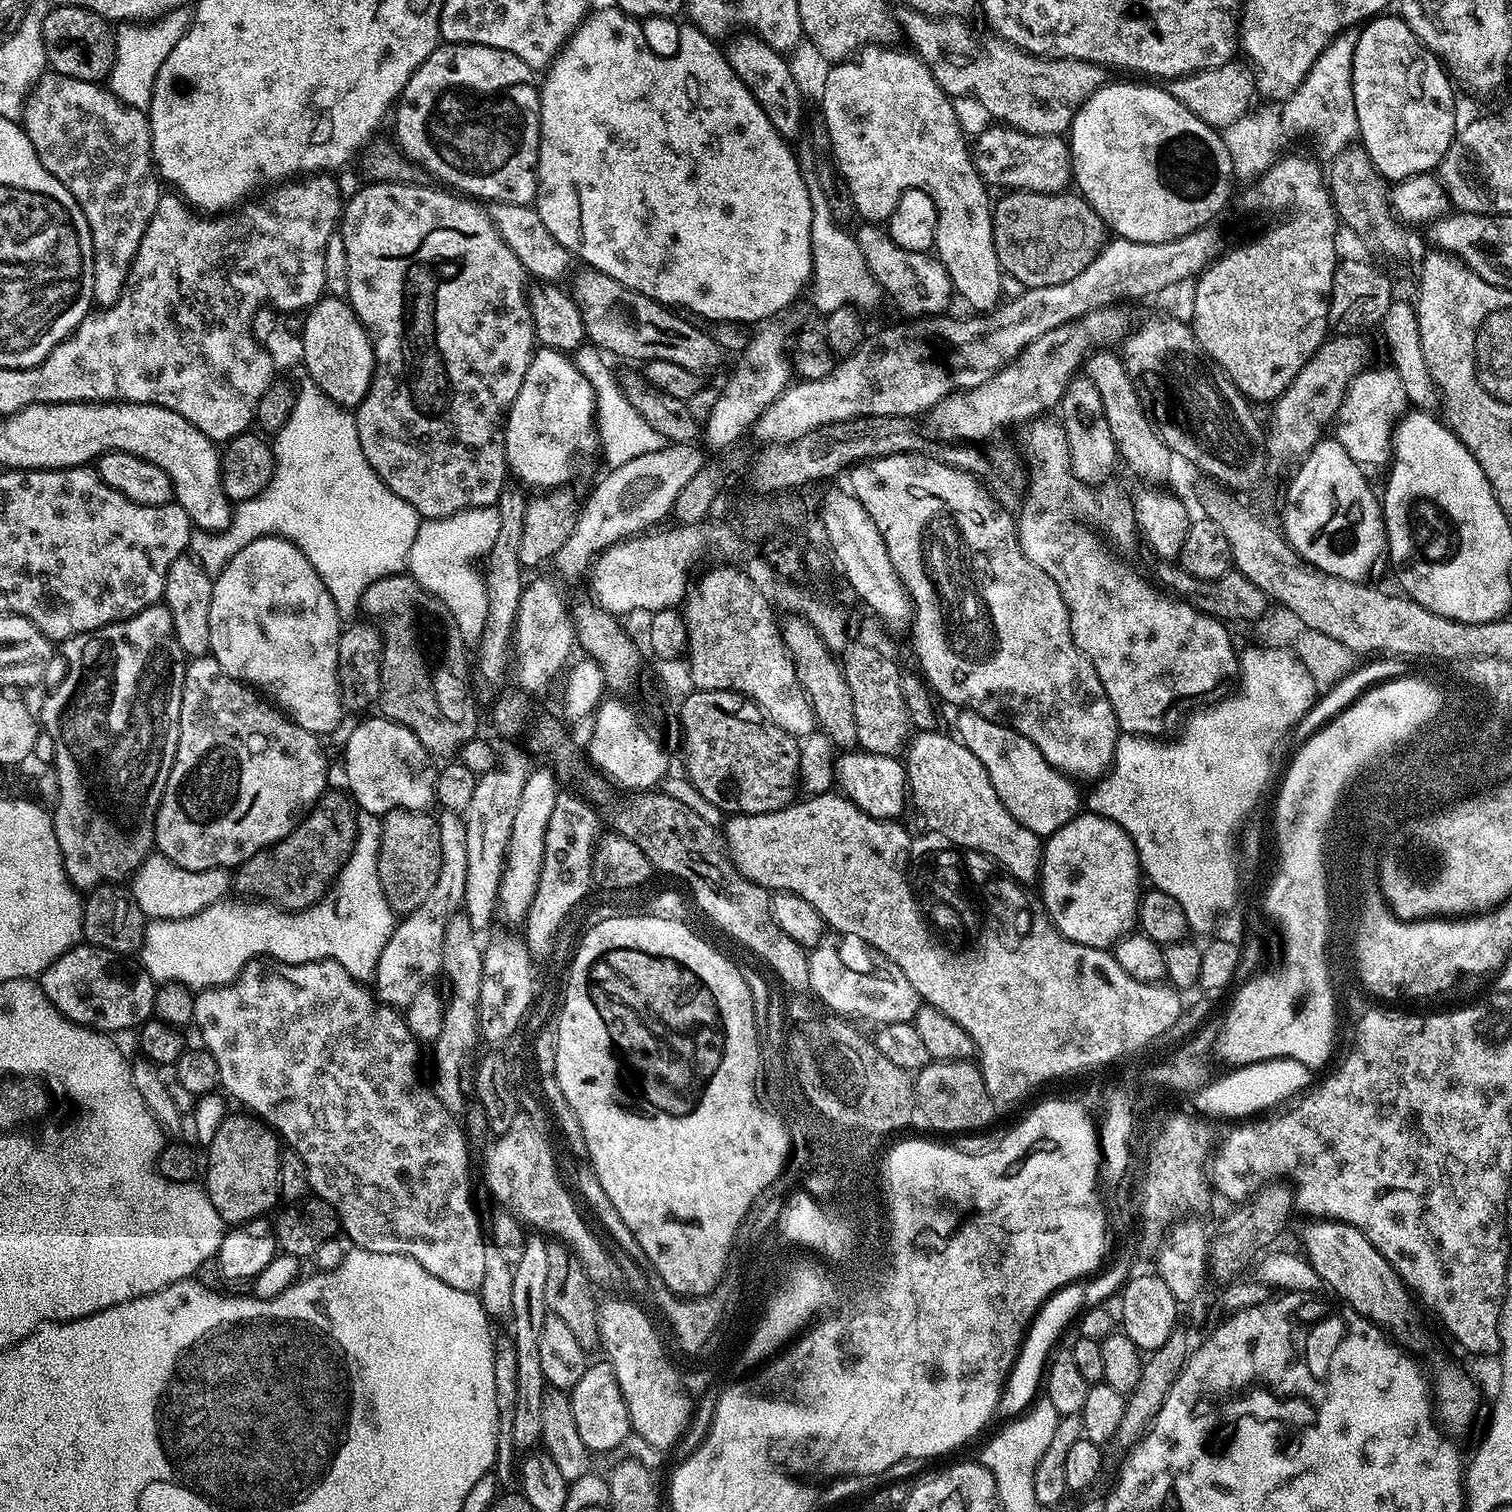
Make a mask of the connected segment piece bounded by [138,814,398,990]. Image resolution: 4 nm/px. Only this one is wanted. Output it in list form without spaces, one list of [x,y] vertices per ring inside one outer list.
[[[361,815],[356,833],[356,849],[342,866],[336,883],[309,908],[301,912],[281,910],[267,902],[241,902],[225,898],[206,906],[190,918],[177,920],[148,920],[144,925],[144,945],[138,953],[139,963],[152,979],[165,984],[182,984],[191,990],[218,988],[240,977],[244,967],[257,958],[271,958],[282,964],[308,964],[311,960],[337,960],[358,981],[375,977],[379,956],[391,937],[398,920],[378,878],[381,817]]]

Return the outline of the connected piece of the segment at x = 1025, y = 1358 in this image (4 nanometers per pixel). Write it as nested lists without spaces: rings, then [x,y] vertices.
[[[1083,1283],[1068,1284],[1054,1293],[1036,1312],[1035,1318],[1025,1331],[1019,1354],[1008,1374],[1005,1389],[1001,1391],[997,1404],[997,1415],[1010,1420],[1026,1412],[1039,1393],[1048,1357],[1057,1345],[1057,1340],[1066,1326],[1081,1313],[1084,1301]]]

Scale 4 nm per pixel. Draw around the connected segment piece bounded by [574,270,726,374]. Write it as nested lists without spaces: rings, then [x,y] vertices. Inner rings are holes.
[[[584,270],[576,282],[574,299],[577,306],[580,307],[587,339],[605,353],[613,352],[616,356],[625,356],[628,360],[640,360],[639,362],[649,360],[674,362],[677,366],[682,366],[682,370],[697,374],[716,372],[724,364],[724,359],[726,359],[724,348],[718,346],[718,342],[714,342],[714,338],[710,338],[710,334],[706,334],[699,323],[691,324],[690,321],[683,320],[680,317],[683,315],[679,311],[662,305],[640,292],[623,288],[617,280],[606,274],[595,270]]]

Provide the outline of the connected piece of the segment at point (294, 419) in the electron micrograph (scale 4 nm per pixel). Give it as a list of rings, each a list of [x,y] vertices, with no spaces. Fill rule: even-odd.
[[[304,378],[304,381],[300,384],[300,388],[298,384],[298,387],[295,389],[295,394],[296,404],[292,408],[292,417],[286,422],[286,426],[282,426],[282,430],[275,433],[274,436],[276,473],[273,474],[272,480],[266,486],[266,490],[262,490],[262,494],[258,494],[254,498],[239,501],[235,505],[232,522],[228,525],[228,529],[225,532],[197,535],[194,540],[194,556],[205,574],[215,578],[228,565],[230,558],[234,558],[234,554],[238,554],[238,550],[242,550],[247,544],[258,539],[259,536],[282,536],[287,540],[291,540],[292,543],[297,544],[306,554],[306,558],[316,567],[318,574],[322,578],[322,582],[326,586],[326,590],[330,594],[330,598],[334,602],[337,614],[342,618],[352,618],[348,616],[352,616],[355,612],[358,612],[362,594],[374,581],[380,580],[383,576],[394,576],[405,571],[410,548],[414,546],[414,538],[420,529],[422,517],[416,513],[414,506],[410,506],[410,502],[406,502],[393,494],[386,486],[386,482],[382,482],[380,475],[372,469],[370,462],[366,462],[366,454],[362,454],[362,442],[358,442],[356,418],[349,409],[341,408],[339,404],[335,404],[311,378]]]

